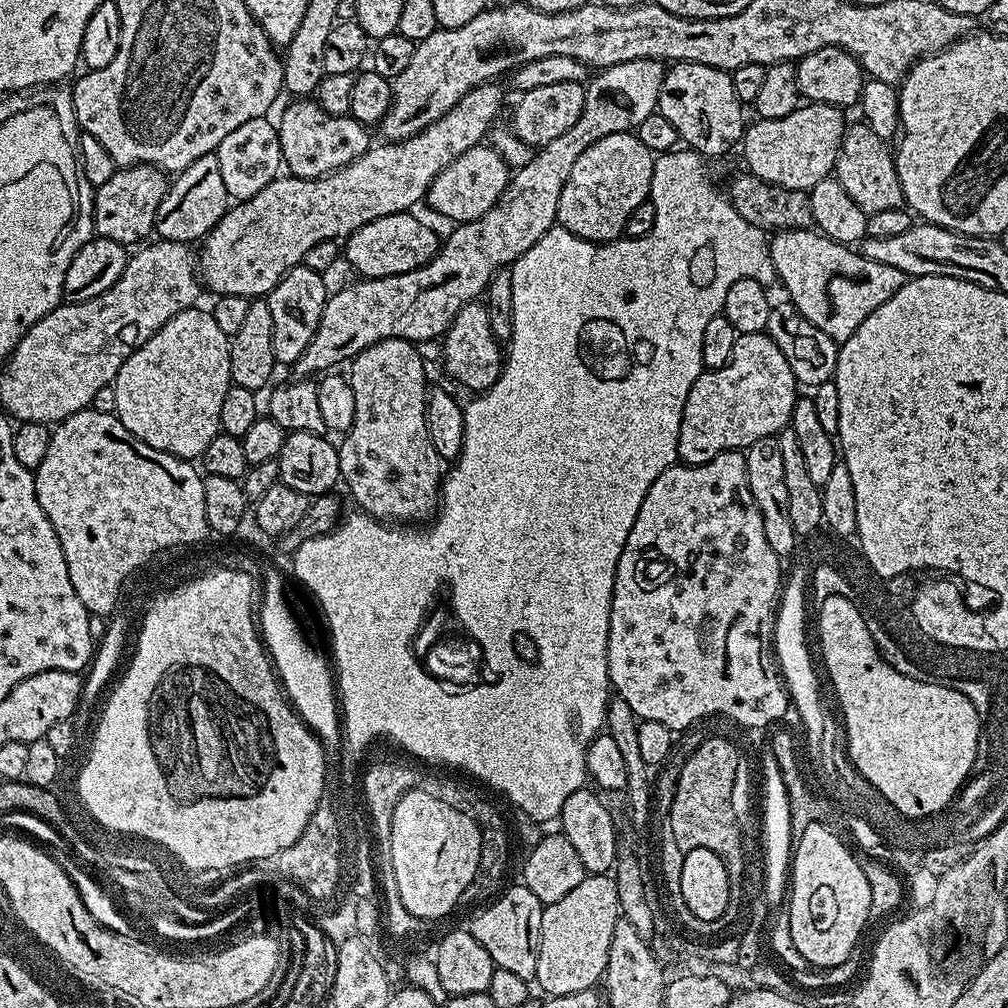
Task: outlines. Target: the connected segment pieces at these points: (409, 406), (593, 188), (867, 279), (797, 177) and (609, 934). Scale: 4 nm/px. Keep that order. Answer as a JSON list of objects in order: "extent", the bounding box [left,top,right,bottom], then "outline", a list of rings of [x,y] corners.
[{"extent":[338,339,442,522],"outline":[[[383,339],[382,342],[375,343],[366,350],[362,350],[357,356],[352,357],[350,361],[350,379],[352,389],[354,390],[354,422],[350,430],[343,433],[339,441],[338,451],[340,453],[340,480],[342,484],[348,487],[350,495],[356,499],[355,507],[364,512],[367,516],[373,516],[374,519],[381,522],[428,522],[435,517],[439,507],[442,495],[442,461],[438,450],[434,450],[434,442],[430,442],[430,430],[426,430],[426,402],[430,391],[428,376],[424,373],[424,360],[420,357],[417,345],[413,341],[404,339]]]},{"extent":[556,132,654,244],"outline":[[[619,132],[598,138],[582,150],[578,162],[574,162],[574,170],[570,170],[570,178],[566,178],[566,186],[562,186],[556,224],[595,244],[611,244],[621,239],[630,214],[649,199],[653,163],[654,154],[642,146],[639,135]]]},{"extent":[770,228,906,342],"outline":[[[812,228],[777,232],[771,237],[770,247],[779,283],[784,283],[784,288],[788,291],[787,299],[818,330],[837,342],[848,340],[850,334],[858,330],[858,326],[871,312],[878,310],[882,302],[894,298],[894,294],[898,294],[898,290],[906,283],[902,270],[886,266],[886,262],[867,260],[855,247],[834,242],[829,236],[821,236],[819,231]]]},{"extent":[742,102,846,190],"outline":[[[804,102],[801,103],[800,107],[795,108],[793,112],[782,118],[757,119],[756,124],[749,123],[742,141],[744,160],[748,163],[745,164],[747,171],[766,182],[777,184],[783,188],[811,190],[818,182],[822,182],[828,176],[833,175],[846,131],[844,116],[846,116],[845,109],[835,108],[832,104]]]},{"extent":[535,874,622,998],"outline":[[[588,874],[584,880],[570,890],[564,898],[553,904],[544,905],[542,930],[538,946],[538,966],[535,983],[552,998],[575,996],[579,992],[595,989],[604,979],[606,962],[610,954],[610,938],[614,938],[614,926],[622,919],[618,886],[611,875],[593,876]]]}]

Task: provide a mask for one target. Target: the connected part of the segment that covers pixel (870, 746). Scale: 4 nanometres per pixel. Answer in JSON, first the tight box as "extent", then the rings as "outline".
{"extent":[818,602,976,818],"outline":[[[843,602],[830,603],[828,609],[818,615],[820,652],[824,655],[824,668],[828,671],[826,680],[833,684],[836,691],[835,703],[840,706],[839,715],[842,717],[843,735],[846,737],[847,758],[851,760],[853,769],[872,783],[881,792],[883,799],[891,802],[903,816],[915,818],[934,815],[956,799],[964,787],[960,779],[964,776],[964,768],[968,768],[968,763],[972,760],[972,744],[976,744],[976,716],[972,716],[972,708],[968,708],[968,700],[964,700],[964,696],[956,696],[956,692],[944,692],[944,688],[928,688],[928,684],[913,686],[912,680],[904,680],[904,676],[898,674],[898,670],[894,670],[893,666],[885,662],[880,652],[870,651],[868,631],[860,625],[861,619],[860,614],[851,609],[851,604]]]}

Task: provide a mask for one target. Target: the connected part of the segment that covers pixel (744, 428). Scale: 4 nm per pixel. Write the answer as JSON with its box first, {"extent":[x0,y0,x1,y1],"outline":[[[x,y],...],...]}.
{"extent":[678,331,798,464],"outline":[[[767,331],[742,332],[734,342],[734,354],[730,362],[721,368],[701,372],[686,394],[686,406],[682,410],[682,426],[678,430],[678,457],[686,464],[705,464],[718,454],[733,450],[747,450],[758,438],[779,437],[792,422],[792,411],[798,399],[798,383],[785,354],[778,348]]]}

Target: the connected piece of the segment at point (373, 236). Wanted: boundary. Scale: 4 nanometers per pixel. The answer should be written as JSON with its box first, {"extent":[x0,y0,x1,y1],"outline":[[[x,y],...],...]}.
{"extent":[342,211,441,278],"outline":[[[411,211],[386,214],[382,218],[374,218],[374,222],[366,222],[351,236],[347,237],[342,252],[364,278],[393,276],[406,274],[415,268],[421,268],[426,262],[433,260],[440,251],[441,237],[436,237],[432,228],[427,228]]]}

